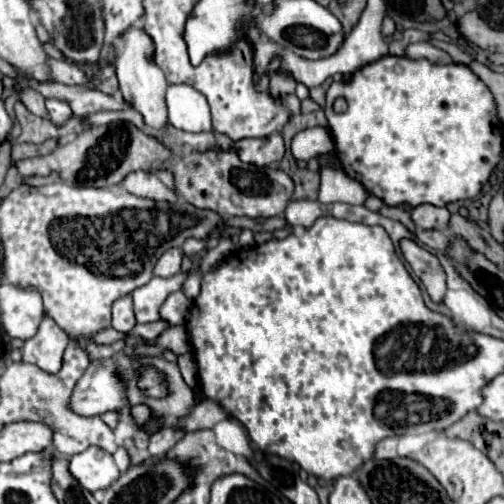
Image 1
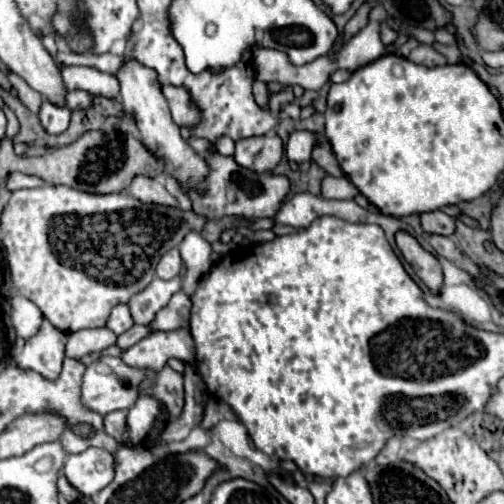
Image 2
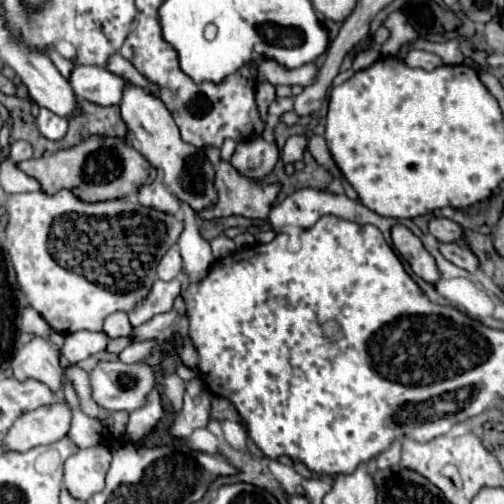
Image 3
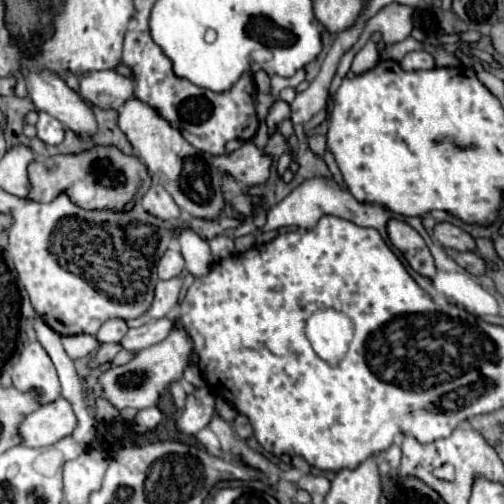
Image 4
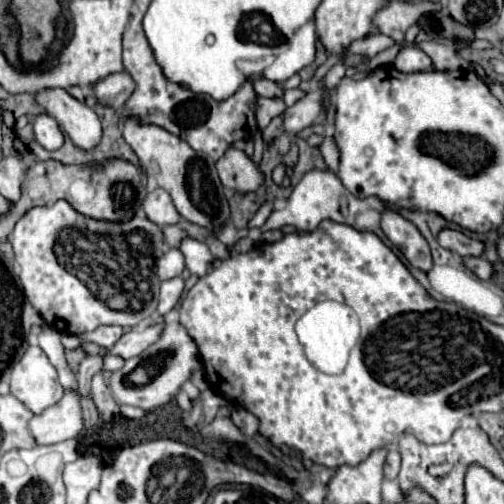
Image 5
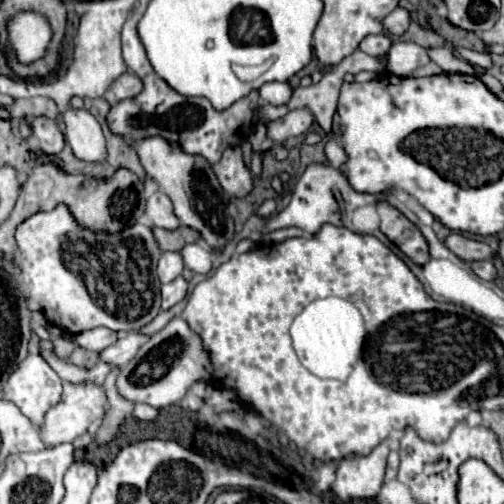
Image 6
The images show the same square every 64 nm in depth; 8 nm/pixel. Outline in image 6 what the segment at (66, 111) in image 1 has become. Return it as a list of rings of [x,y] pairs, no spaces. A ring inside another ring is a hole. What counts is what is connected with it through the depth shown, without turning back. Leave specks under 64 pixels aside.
[[[40,116],[40,118],[34,118],[34,122],[30,126],[32,126],[32,132],[34,132],[42,152],[46,152],[48,156],[56,156],[56,154],[62,152],[62,148],[64,148],[64,136],[58,130],[54,120]]]

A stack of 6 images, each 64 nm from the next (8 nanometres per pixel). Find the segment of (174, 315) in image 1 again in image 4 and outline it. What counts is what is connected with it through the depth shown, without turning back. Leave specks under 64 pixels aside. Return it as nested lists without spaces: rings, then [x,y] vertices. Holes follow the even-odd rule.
[[[160,318],[156,322],[144,324],[140,328],[130,328],[120,344],[128,352],[140,352],[140,350],[164,340],[168,336],[168,332],[172,330],[172,326],[174,326],[174,322],[170,322],[168,318]]]

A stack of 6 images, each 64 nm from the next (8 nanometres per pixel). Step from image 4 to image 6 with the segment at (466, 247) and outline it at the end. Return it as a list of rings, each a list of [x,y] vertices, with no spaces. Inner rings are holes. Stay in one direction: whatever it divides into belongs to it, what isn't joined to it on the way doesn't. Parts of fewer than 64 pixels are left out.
[[[450,234],[444,242],[458,258],[462,258],[464,262],[476,262],[476,260],[492,260],[492,256],[496,254],[488,244],[484,242],[476,242],[476,240],[468,240],[462,234]]]

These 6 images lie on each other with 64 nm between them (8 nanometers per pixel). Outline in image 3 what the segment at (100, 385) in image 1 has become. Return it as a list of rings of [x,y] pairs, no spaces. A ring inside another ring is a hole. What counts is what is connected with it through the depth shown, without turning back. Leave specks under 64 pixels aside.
[[[120,360],[114,362],[100,362],[92,372],[90,372],[90,382],[92,382],[92,392],[94,400],[98,402],[100,408],[104,410],[138,410],[146,404],[148,394],[152,388],[158,384],[158,374],[154,366],[150,366],[146,360],[140,360],[136,364],[122,364]]]

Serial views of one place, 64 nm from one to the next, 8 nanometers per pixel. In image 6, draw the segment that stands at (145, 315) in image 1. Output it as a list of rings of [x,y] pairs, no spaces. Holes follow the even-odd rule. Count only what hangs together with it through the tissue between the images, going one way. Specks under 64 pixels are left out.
[[[182,276],[164,284],[162,286],[162,310],[168,310],[174,304],[178,304],[180,300],[184,300],[186,292],[188,292],[188,282]]]

